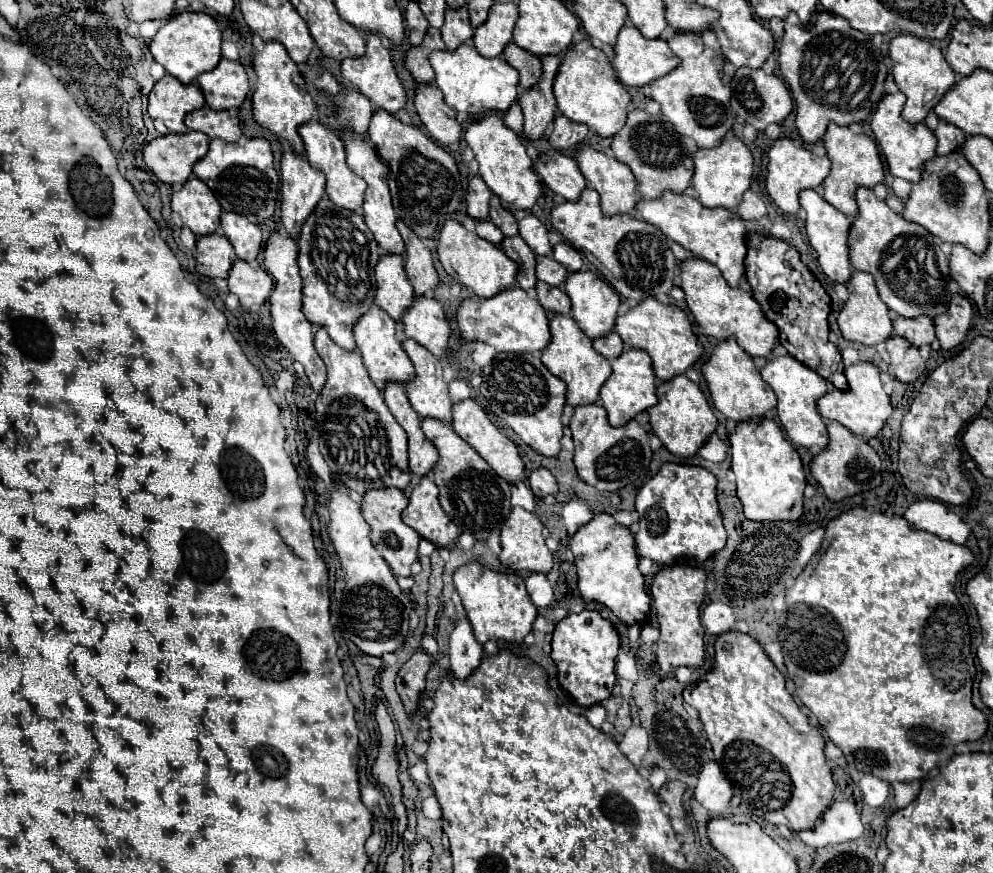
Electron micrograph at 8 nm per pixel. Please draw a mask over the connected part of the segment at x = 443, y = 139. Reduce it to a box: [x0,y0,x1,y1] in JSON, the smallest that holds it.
[414,84,462,144]

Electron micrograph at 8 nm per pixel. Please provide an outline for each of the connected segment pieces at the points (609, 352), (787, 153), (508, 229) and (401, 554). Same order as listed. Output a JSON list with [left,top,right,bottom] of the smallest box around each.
[[594,332,622,360],[766,138,830,214],[490,194,518,236],[362,488,420,576]]

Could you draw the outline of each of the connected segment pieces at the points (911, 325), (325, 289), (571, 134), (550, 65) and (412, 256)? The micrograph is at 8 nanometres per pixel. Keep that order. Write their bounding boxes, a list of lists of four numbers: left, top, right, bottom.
[[892,316,936,346],[298,196,382,350],[550,116,590,150],[520,56,562,140],[396,220,438,296]]

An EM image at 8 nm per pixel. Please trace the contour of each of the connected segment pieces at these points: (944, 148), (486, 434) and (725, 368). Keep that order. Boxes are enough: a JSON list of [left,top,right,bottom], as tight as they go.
[[934,120,966,156],[452,398,524,484],[702,336,776,422]]

